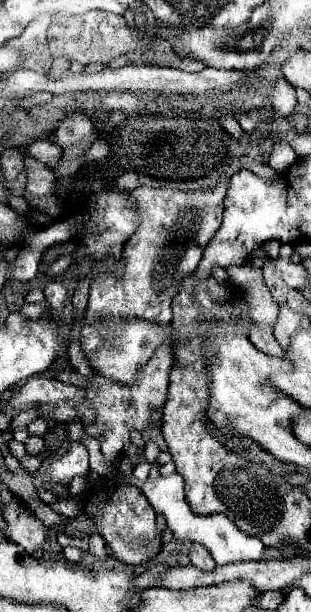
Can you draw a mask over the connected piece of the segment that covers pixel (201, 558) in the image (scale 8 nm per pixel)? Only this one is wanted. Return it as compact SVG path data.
M193 544L191 550L189 550L189 558L191 558L191 564L195 568L201 568L201 570L213 570L215 568L215 562L209 554L209 550L201 544Z

